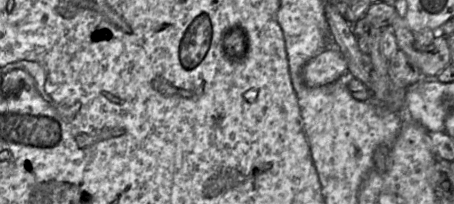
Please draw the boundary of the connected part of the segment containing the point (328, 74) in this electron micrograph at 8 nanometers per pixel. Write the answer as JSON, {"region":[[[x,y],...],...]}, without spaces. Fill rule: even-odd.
{"region":[[[327,48],[303,68],[302,76],[309,87],[331,84],[348,73],[348,65],[337,48]]]}

